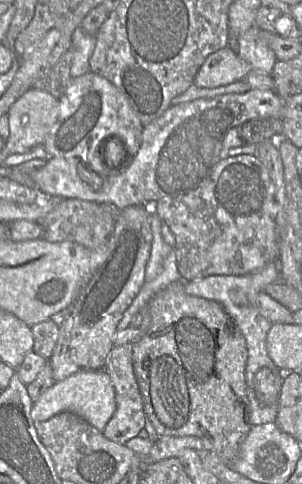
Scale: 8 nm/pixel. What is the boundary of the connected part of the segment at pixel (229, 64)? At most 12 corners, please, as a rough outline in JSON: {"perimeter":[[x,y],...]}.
{"perimeter":[[227,46],[207,57],[194,84],[246,79],[251,66]]}

